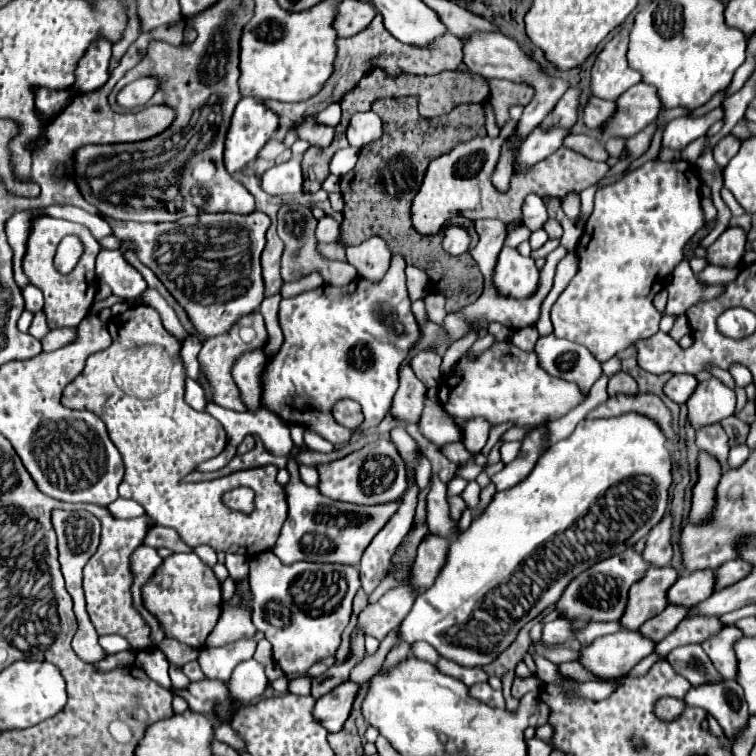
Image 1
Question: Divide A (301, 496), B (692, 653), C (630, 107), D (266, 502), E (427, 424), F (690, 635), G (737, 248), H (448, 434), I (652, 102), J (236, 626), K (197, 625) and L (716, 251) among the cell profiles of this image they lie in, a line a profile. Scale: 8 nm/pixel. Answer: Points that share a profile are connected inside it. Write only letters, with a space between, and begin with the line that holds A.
A
B
C I
D
E H
F
G L
J
K

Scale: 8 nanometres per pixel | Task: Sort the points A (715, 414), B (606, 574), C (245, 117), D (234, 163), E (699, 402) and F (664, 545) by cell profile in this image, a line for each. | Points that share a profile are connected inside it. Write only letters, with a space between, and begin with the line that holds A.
A E
B
C D
F

